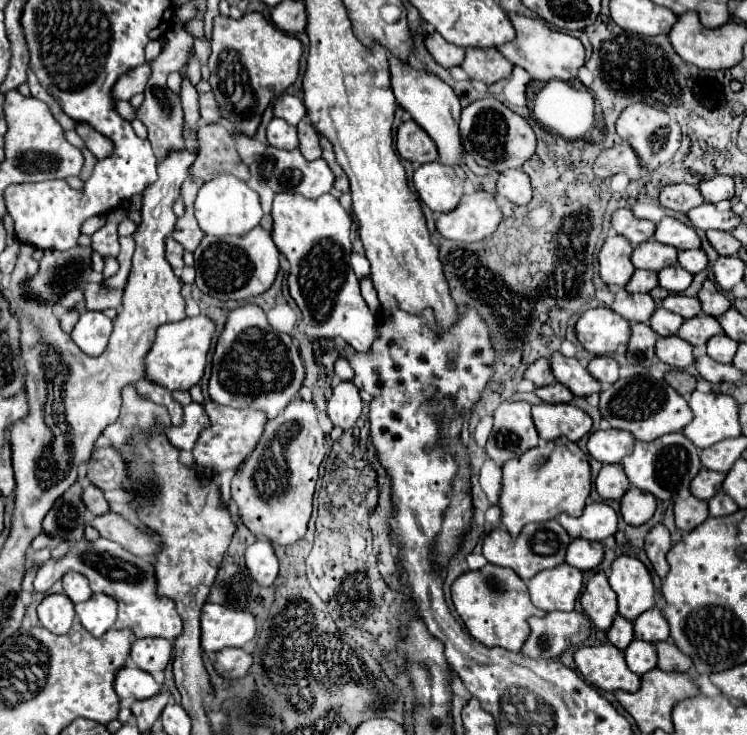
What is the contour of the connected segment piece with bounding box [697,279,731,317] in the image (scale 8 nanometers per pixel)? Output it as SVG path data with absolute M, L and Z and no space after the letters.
M705 281L703 283L703 287L701 287L701 291L699 291L699 301L701 301L701 305L703 305L703 313L707 313L707 315L713 315L713 317L721 317L727 309L731 309L731 303L729 303L729 299L723 295L723 291L719 291L717 287L715 287L715 283L713 281Z

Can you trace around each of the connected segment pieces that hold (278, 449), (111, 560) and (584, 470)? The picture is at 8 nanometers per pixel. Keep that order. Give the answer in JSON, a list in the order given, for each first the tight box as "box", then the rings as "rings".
[{"box":[231,397,325,545],"rings":[[[295,397],[277,419],[265,425],[261,443],[231,481],[231,497],[237,503],[239,517],[255,537],[263,535],[273,545],[293,545],[305,535],[315,481],[319,477],[317,471],[325,451],[325,433],[319,425],[317,405],[313,401]]]},{"box":[35,537,183,639],"rings":[[[99,537],[97,541],[81,539],[71,545],[65,557],[45,561],[35,577],[35,591],[47,591],[53,583],[57,583],[65,573],[77,571],[89,579],[93,593],[105,593],[119,603],[119,615],[115,621],[115,629],[129,627],[133,635],[139,637],[163,637],[175,639],[183,631],[183,623],[179,613],[175,611],[175,603],[167,597],[157,595],[157,581],[153,575],[153,563],[137,557],[125,549],[117,549],[115,545],[107,545],[109,539]]]},{"box":[499,439,591,537],"rings":[[[555,439],[547,445],[533,447],[521,457],[515,457],[503,465],[503,489],[499,505],[503,509],[503,525],[517,537],[527,523],[541,523],[555,519],[559,513],[573,517],[581,515],[591,491],[591,467],[587,455],[577,443],[567,439]]]}]

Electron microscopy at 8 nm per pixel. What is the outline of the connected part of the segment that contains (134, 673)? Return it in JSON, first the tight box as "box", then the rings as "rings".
{"box":[115,665,161,699],"rings":[[[125,665],[115,675],[115,691],[121,699],[149,699],[161,691],[161,685],[139,667]]]}

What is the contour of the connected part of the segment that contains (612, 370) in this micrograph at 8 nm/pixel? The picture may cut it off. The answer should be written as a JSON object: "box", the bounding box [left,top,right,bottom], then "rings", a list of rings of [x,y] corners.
{"box":[587,357,619,383],"rings":[[[613,357],[591,359],[587,371],[601,383],[615,383],[619,379],[619,363]]]}

